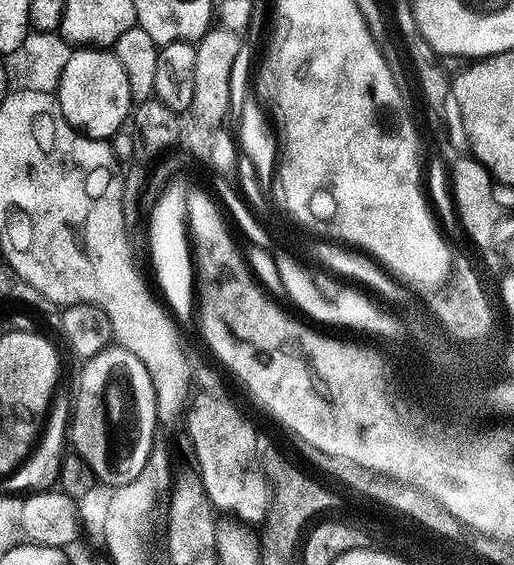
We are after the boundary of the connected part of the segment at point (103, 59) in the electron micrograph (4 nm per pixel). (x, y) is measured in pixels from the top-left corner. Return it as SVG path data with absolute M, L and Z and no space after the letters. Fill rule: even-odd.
M106 47L75 48L67 61L62 62L56 96L66 122L86 137L99 139L110 139L125 121L127 124L134 101L120 59Z

